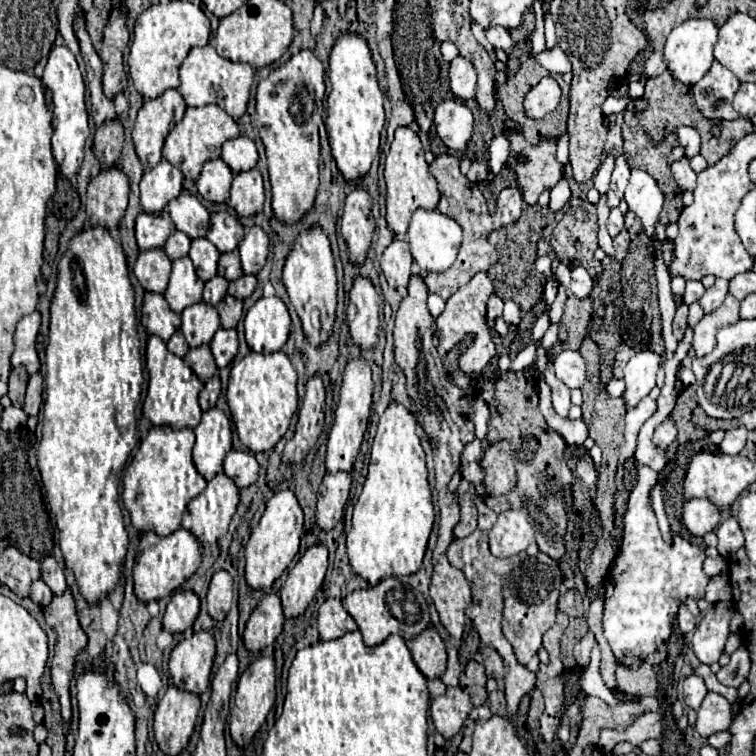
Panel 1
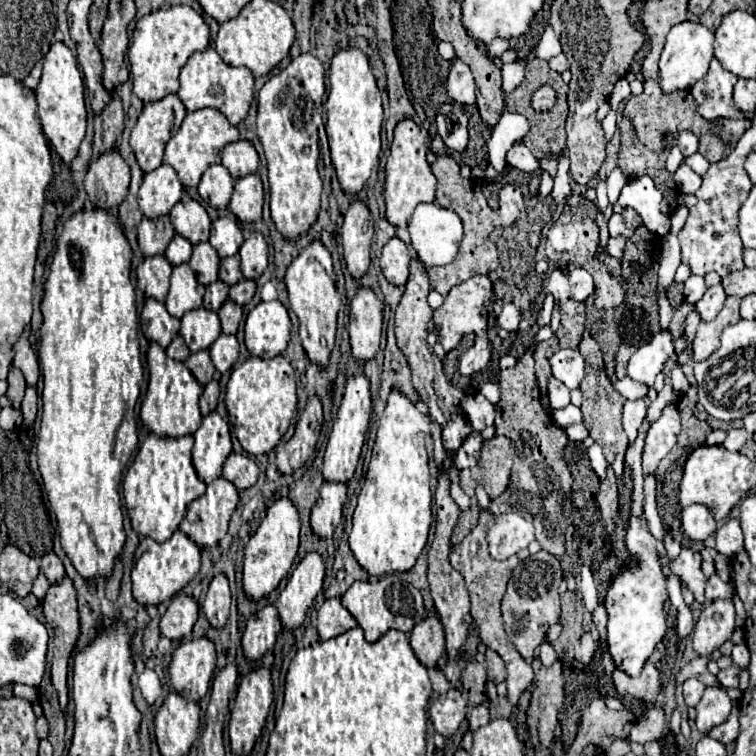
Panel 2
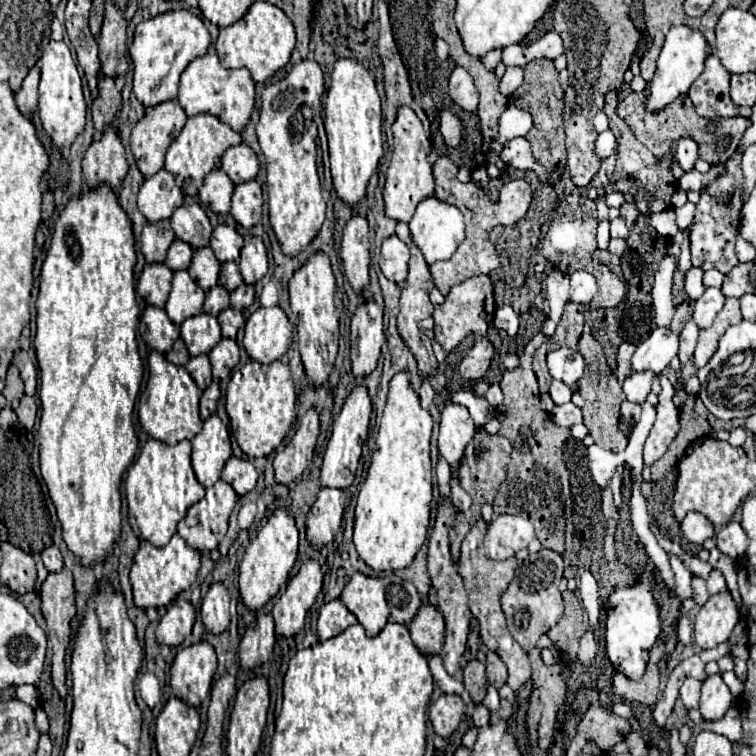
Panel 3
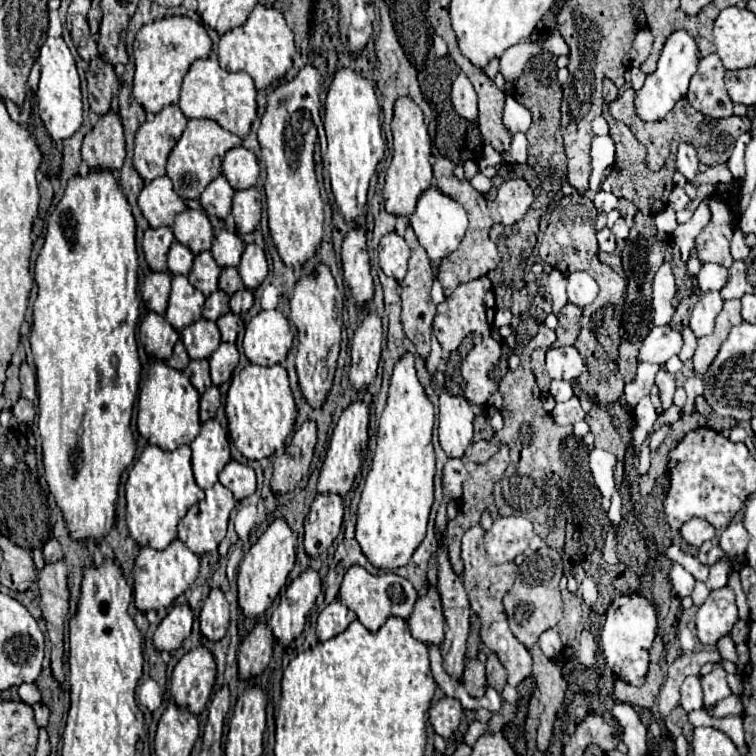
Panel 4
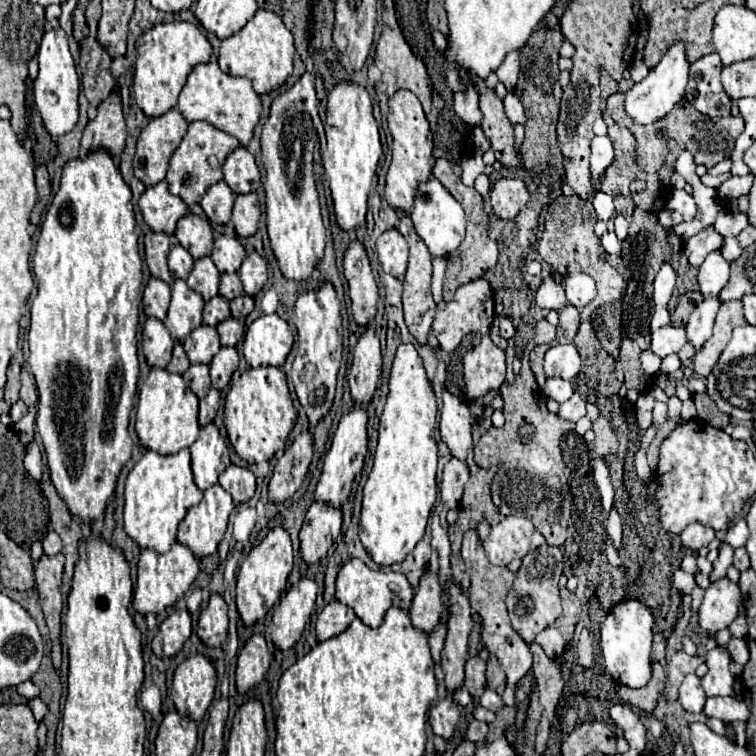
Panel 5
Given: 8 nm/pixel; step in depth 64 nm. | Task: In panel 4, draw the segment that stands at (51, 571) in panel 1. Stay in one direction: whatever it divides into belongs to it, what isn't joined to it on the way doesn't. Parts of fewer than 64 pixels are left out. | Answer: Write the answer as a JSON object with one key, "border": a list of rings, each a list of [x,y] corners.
{"border":[[[50,538],[46,544],[44,544],[44,562],[46,564],[56,564],[58,560],[62,560],[62,548],[60,548],[60,544],[54,540],[54,538]]]}

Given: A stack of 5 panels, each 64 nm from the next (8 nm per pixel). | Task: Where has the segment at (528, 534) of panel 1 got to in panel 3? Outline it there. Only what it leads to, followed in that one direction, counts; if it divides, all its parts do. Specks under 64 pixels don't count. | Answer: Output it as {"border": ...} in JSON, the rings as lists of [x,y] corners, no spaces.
{"border":[[[494,516],[486,534],[486,550],[492,560],[506,560],[518,550],[526,548],[532,538],[532,522],[524,520],[522,516]]]}

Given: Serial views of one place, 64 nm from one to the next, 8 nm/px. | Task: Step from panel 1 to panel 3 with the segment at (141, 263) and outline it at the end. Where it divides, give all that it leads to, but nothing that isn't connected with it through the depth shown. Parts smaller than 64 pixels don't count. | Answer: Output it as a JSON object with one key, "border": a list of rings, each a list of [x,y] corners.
{"border":[[[164,262],[146,264],[138,278],[138,292],[148,304],[164,308],[170,294],[170,280],[172,270]]]}

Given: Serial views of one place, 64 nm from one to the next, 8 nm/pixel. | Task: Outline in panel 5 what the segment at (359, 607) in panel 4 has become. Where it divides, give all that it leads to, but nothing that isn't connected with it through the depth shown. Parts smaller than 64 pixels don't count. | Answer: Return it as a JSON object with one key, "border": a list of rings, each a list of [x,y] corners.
{"border":[[[358,558],[346,562],[342,566],[342,570],[338,572],[338,578],[336,578],[336,598],[350,606],[356,616],[368,624],[370,628],[378,628],[384,620],[384,614],[388,608],[404,608],[408,610],[412,600],[414,600],[414,588],[410,586],[410,582],[406,580],[404,574],[398,574],[398,572],[392,572],[392,570],[370,570],[366,564],[362,564]]]}

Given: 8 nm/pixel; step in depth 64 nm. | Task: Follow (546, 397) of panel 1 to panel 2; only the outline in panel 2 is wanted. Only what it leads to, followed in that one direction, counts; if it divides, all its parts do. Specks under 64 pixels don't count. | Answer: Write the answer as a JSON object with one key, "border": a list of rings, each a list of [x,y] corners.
{"border":[[[570,424],[570,426],[566,426],[564,430],[566,430],[566,434],[568,434],[568,438],[570,438],[572,442],[582,442],[582,440],[588,436],[588,430],[586,430],[582,424]]]}

